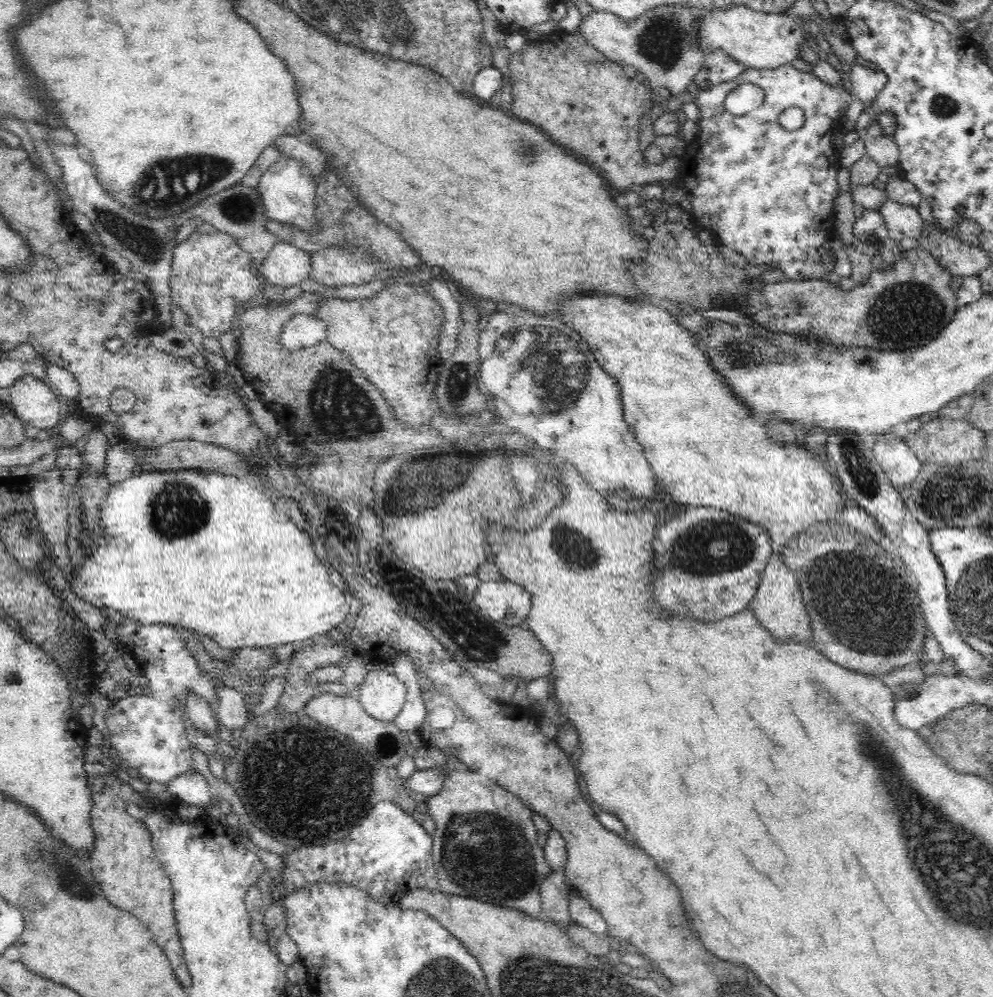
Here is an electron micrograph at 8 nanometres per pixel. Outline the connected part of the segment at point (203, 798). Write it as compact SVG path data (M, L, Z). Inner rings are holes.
M189 767L188 772L184 772L182 776L176 776L167 785L171 798L175 798L180 803L204 807L212 800L210 783L192 767Z

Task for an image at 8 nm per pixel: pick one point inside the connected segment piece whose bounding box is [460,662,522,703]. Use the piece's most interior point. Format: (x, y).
(497, 687)

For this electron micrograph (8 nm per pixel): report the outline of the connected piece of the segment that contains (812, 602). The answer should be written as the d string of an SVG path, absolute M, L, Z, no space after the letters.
M837 520L806 528L779 553L800 585L805 609L811 620L810 646L820 650L828 660L846 666L848 670L875 676L888 674L910 663L922 662L928 625L913 584L912 573L896 558L888 556L895 556L894 550L886 552L880 544L870 542L856 528Z

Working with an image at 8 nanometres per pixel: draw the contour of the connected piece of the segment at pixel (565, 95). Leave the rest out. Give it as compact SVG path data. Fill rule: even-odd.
M557 31L549 36L531 37L529 46L522 53L511 55L507 77L513 86L512 114L518 120L526 121L538 127L556 145L560 145L578 158L583 164L594 168L604 183L617 193L632 185L648 185L661 183L667 185L677 177L682 162L675 155L667 157L663 164L649 164L639 150L640 118L648 108L653 108L652 96L642 82L630 80L620 65L610 61L592 47L582 33Z

